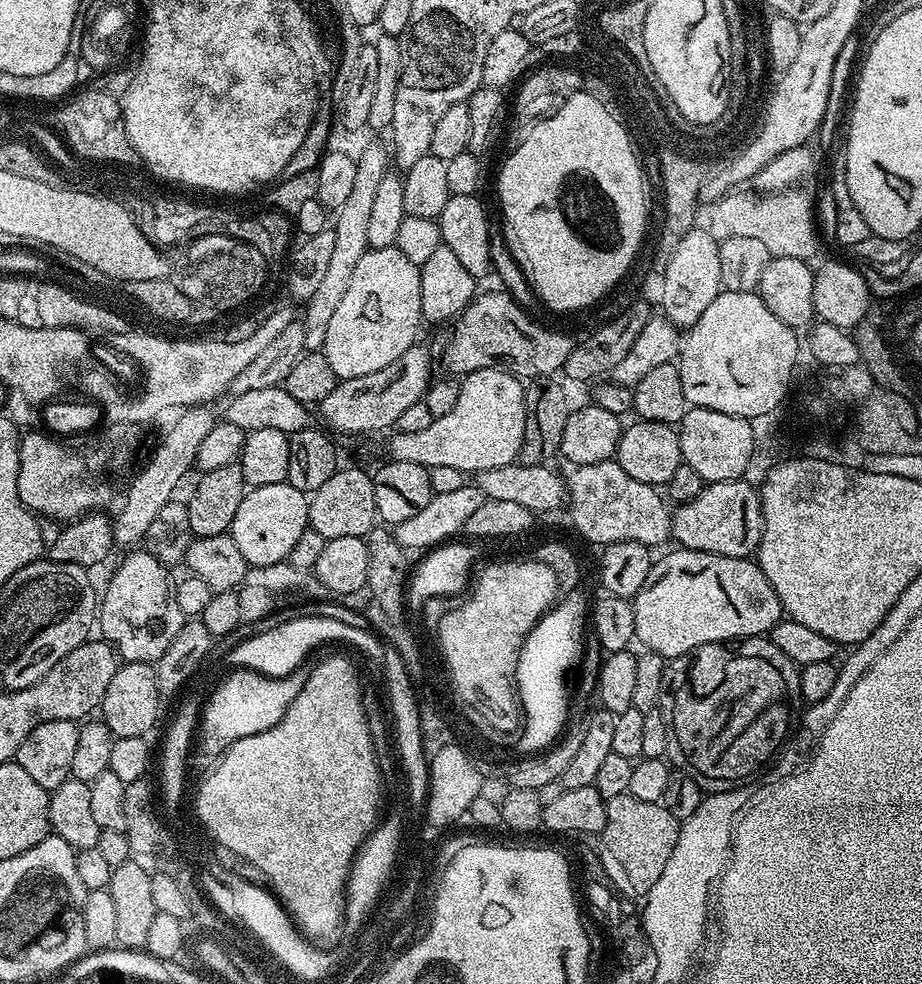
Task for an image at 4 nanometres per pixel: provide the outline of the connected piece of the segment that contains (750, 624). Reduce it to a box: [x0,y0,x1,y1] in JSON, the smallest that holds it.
[632,547,785,658]

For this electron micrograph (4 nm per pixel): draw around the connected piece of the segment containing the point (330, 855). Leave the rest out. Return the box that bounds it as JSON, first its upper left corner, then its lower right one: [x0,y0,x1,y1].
[199,654,382,950]

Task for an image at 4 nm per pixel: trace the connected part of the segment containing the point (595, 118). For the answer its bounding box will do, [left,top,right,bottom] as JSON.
[496,92,644,312]

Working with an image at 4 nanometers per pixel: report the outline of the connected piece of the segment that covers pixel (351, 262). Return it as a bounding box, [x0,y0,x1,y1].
[303,144,390,352]

